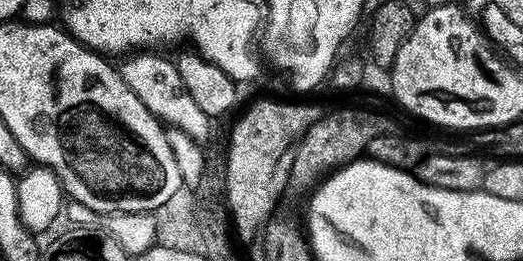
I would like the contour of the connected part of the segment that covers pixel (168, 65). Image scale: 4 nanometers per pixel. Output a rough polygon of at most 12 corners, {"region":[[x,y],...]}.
{"region":[[126,56],[119,72],[166,126],[205,143],[211,118],[187,95],[172,60]]}

